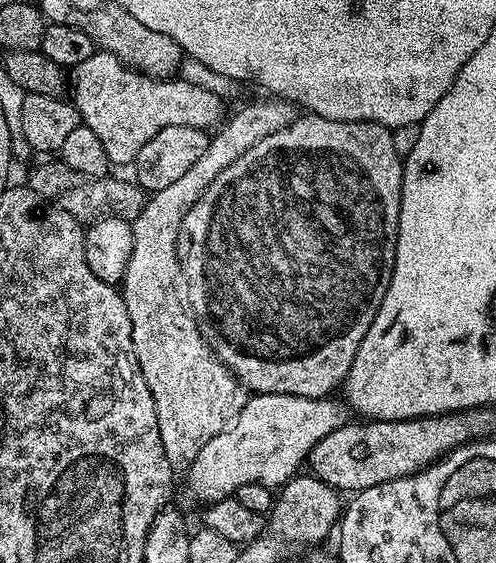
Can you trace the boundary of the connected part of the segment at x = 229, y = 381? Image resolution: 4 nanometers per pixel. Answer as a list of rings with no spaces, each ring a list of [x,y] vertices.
[[[263,97],[267,99],[259,99],[256,103],[247,103],[235,116],[228,118],[226,122],[222,124],[210,136],[205,153],[201,153],[199,160],[187,170],[186,173],[181,176],[177,181],[173,181],[173,185],[168,185],[166,189],[161,189],[160,191],[154,192],[144,202],[141,213],[136,219],[131,223],[131,232],[133,233],[133,253],[129,253],[129,265],[125,269],[123,278],[121,280],[121,294],[123,300],[125,301],[125,309],[129,309],[129,321],[131,322],[131,328],[133,329],[133,343],[134,352],[137,353],[138,364],[141,365],[142,376],[145,377],[146,385],[149,386],[149,391],[154,397],[154,407],[157,409],[158,413],[158,428],[161,429],[161,441],[164,446],[166,459],[169,461],[171,467],[177,471],[183,471],[188,468],[198,455],[199,451],[213,439],[213,437],[221,434],[227,428],[232,425],[237,416],[240,415],[242,407],[246,404],[249,395],[246,387],[236,378],[234,374],[216,356],[213,354],[211,347],[206,341],[204,341],[203,334],[200,332],[198,326],[196,326],[194,318],[186,310],[183,311],[181,308],[175,304],[175,283],[177,287],[177,280],[180,278],[179,273],[179,258],[177,257],[177,237],[179,236],[179,226],[181,221],[185,217],[185,213],[192,207],[192,205],[199,200],[201,193],[207,188],[213,181],[213,177],[217,177],[217,173],[221,169],[225,169],[229,165],[233,165],[233,161],[237,161],[237,157],[241,157],[241,153],[245,153],[245,149],[249,149],[257,141],[261,141],[261,137],[269,137],[269,133],[277,133],[277,129],[285,129],[292,123],[297,117],[297,107],[296,104],[291,103],[287,99],[281,99],[278,97]]]

